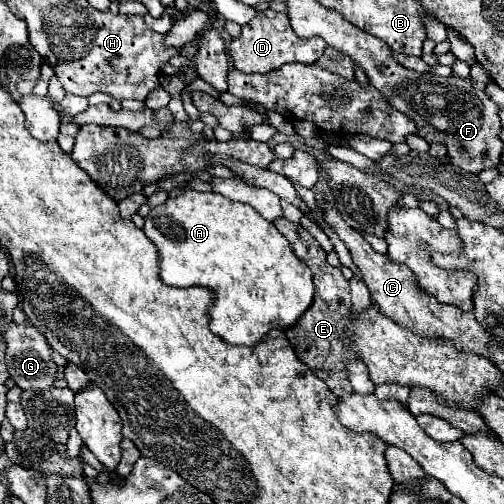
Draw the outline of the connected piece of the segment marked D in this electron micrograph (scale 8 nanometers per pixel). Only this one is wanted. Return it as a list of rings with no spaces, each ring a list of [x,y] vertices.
[[[272,9],[260,11],[248,25],[242,27],[240,37],[236,37],[228,45],[232,67],[236,67],[242,73],[260,73],[260,75],[270,73],[284,63],[306,63],[306,65],[316,63],[316,59],[324,53],[324,49],[326,49],[324,39],[298,37],[290,27],[290,19],[284,13],[276,13]]]

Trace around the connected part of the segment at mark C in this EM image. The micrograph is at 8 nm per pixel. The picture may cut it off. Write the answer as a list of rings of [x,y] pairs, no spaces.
[[[326,203],[324,215],[326,215],[326,219],[330,219],[330,227],[334,227],[338,237],[346,243],[348,251],[352,253],[354,263],[364,273],[364,283],[370,289],[372,299],[380,305],[380,311],[384,315],[394,319],[400,327],[406,327],[412,333],[420,335],[422,339],[434,339],[438,335],[438,337],[450,341],[462,353],[486,357],[492,339],[490,339],[490,333],[486,333],[486,331],[482,331],[482,327],[478,327],[478,321],[474,319],[472,313],[458,311],[458,307],[454,307],[454,305],[434,303],[434,299],[430,299],[430,295],[422,295],[422,291],[418,291],[418,287],[414,287],[414,275],[410,275],[410,269],[402,267],[398,263],[392,263],[388,259],[388,255],[376,253],[364,241],[364,237],[358,235],[358,231],[354,231],[352,227],[346,227],[344,219],[338,215],[338,211],[334,211],[332,205]]]

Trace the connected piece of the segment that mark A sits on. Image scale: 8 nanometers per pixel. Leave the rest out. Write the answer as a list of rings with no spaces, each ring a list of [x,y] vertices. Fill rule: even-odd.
[[[194,189],[184,191],[182,195],[168,199],[164,205],[154,207],[150,211],[150,215],[146,217],[146,225],[144,225],[144,233],[148,235],[148,239],[160,249],[160,279],[170,285],[170,287],[206,287],[214,293],[214,303],[208,309],[210,315],[210,331],[214,331],[214,335],[218,335],[222,341],[230,343],[230,345],[256,345],[258,341],[262,341],[262,337],[270,331],[270,329],[290,329],[298,323],[298,319],[304,315],[304,311],[312,305],[314,299],[314,285],[312,285],[312,273],[306,267],[306,263],[302,263],[292,251],[290,245],[286,243],[286,239],[280,235],[280,231],[266,221],[258,211],[254,211],[250,205],[240,203],[240,201],[230,201],[218,193],[200,193]]]

